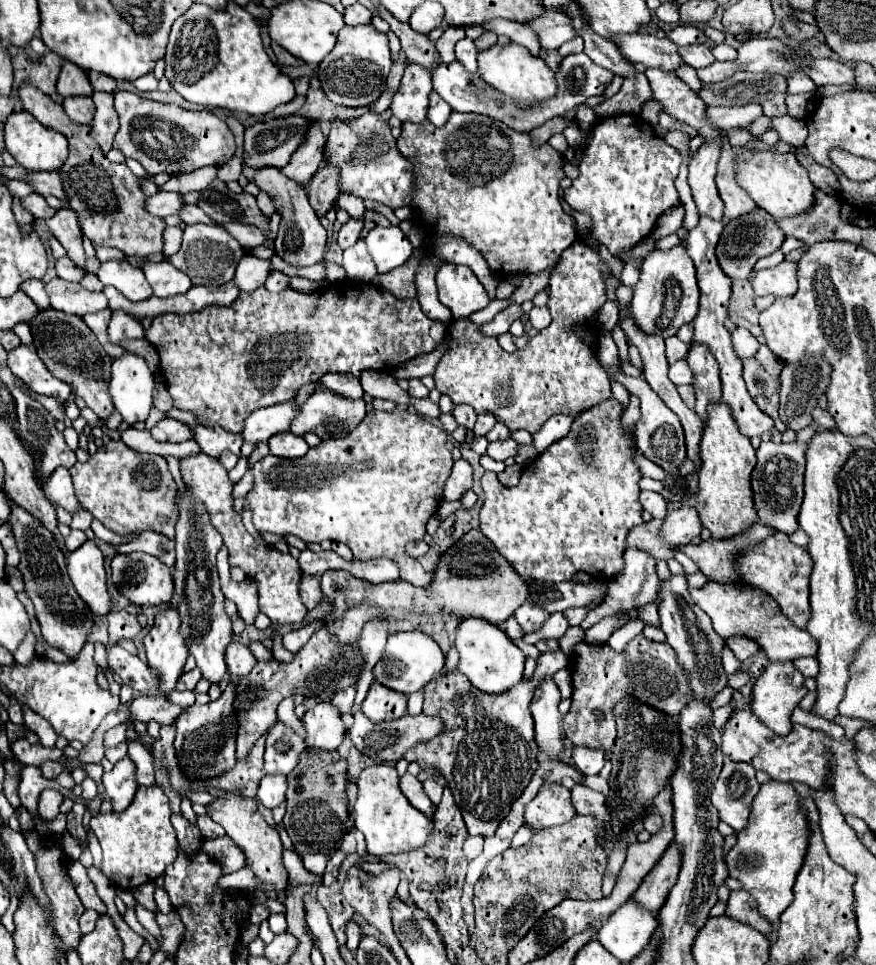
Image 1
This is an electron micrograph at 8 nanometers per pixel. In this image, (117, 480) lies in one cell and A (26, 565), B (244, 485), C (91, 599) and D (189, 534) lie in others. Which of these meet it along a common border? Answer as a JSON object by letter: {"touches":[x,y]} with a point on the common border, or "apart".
{"A":"apart","B":"apart","C":"apart","D":{"touches":[177,518]}}

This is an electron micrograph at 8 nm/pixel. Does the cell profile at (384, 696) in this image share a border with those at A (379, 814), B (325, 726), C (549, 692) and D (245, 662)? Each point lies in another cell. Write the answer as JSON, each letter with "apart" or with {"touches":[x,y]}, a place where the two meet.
{"A":"apart","B":"apart","C":"apart","D":"apart"}

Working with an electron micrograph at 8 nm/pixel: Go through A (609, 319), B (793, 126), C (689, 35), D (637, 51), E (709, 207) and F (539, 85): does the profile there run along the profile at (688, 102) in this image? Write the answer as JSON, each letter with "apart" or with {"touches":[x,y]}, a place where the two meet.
{"A":"apart","B":"apart","C":"apart","D":{"touches":[661,68]},"E":{"touches":[713,138]},"F":"apart"}

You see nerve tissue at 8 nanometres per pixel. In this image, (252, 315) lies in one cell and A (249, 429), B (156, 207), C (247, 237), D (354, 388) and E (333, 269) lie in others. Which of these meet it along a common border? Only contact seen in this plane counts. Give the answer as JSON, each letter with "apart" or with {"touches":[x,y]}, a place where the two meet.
{"A":{"touches":[261,408]},"B":"apart","C":"apart","D":{"touches":[339,373]},"E":{"touches":[336,282]}}

